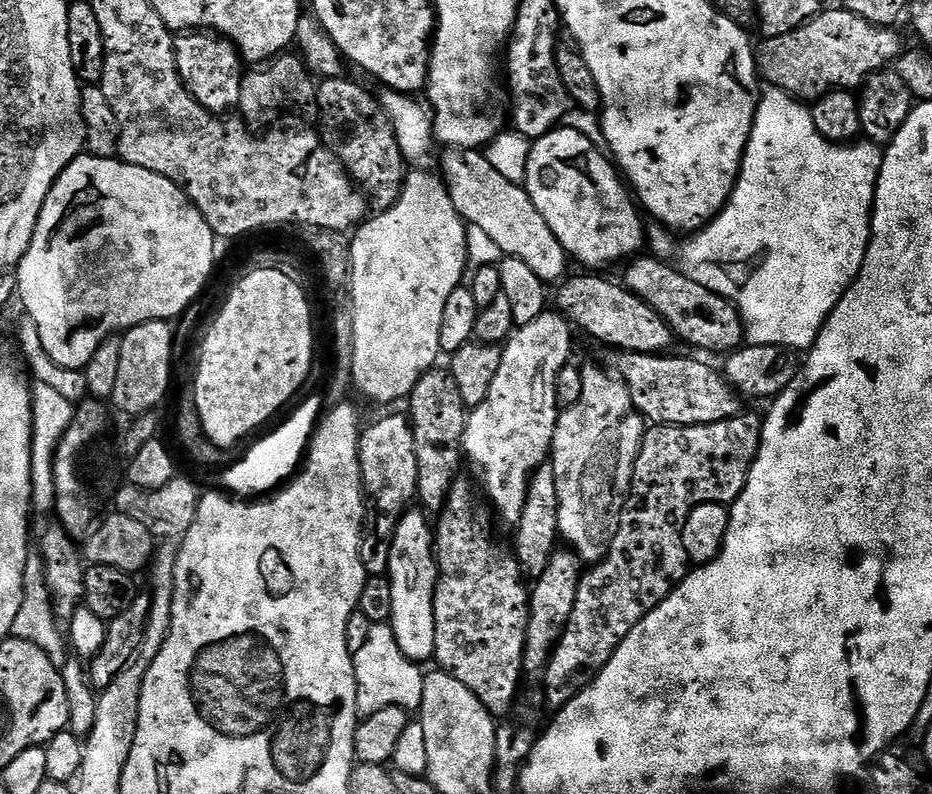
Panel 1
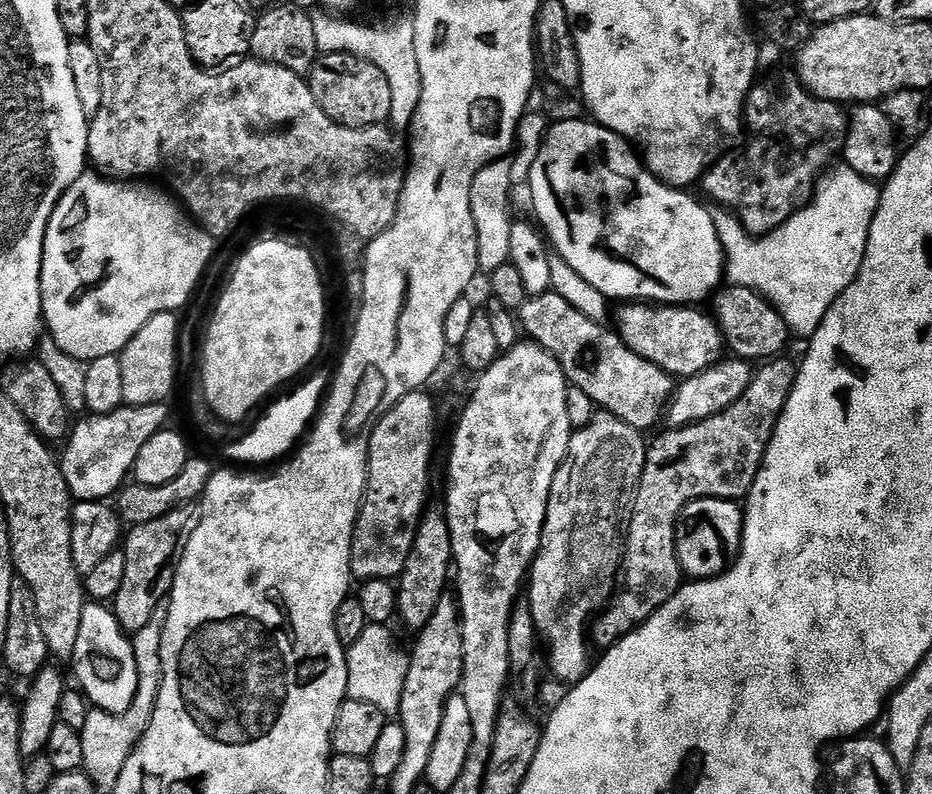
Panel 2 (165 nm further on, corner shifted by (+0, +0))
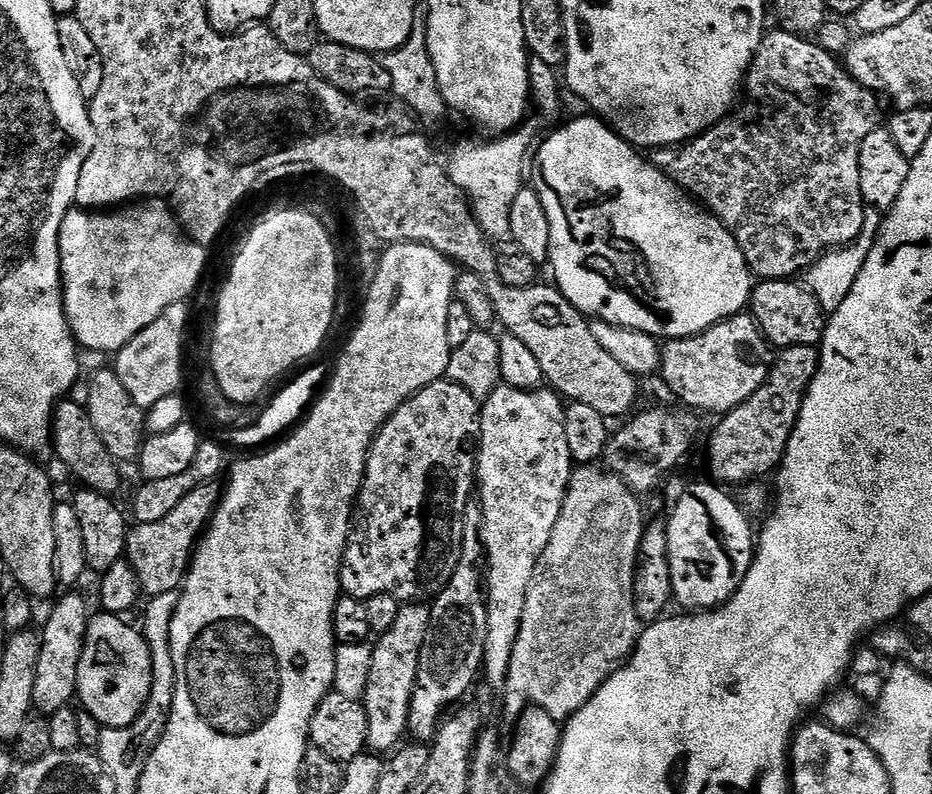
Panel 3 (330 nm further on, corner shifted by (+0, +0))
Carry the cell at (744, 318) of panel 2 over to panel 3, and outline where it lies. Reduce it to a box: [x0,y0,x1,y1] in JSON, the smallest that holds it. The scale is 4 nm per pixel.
[750,280,828,349]

